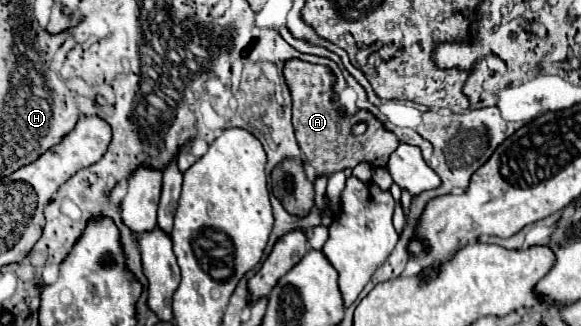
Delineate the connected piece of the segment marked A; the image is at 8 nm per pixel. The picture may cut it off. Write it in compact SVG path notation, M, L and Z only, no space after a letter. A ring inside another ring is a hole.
M289 60L283 68L283 76L293 92L293 126L297 144L317 176L331 176L333 172L355 168L361 162L369 162L375 168L387 166L389 156L399 146L397 136L393 132L387 132L385 126L367 110L359 110L353 116L339 116L337 108L331 102L333 74L325 66ZM359 122L367 124L367 132L355 136L353 126Z

